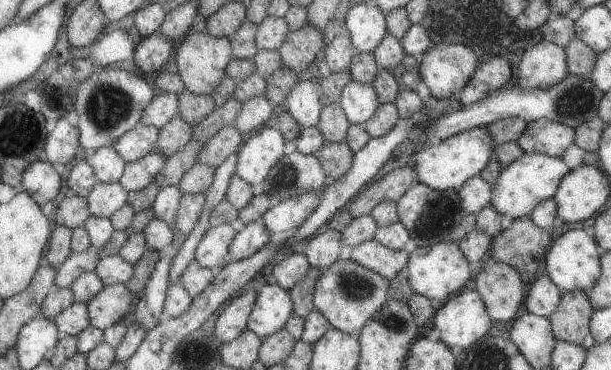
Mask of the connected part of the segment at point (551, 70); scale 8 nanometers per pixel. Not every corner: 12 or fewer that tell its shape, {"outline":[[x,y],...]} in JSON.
{"outline":[[563,47],[525,50],[519,89],[552,87],[567,75]]}

